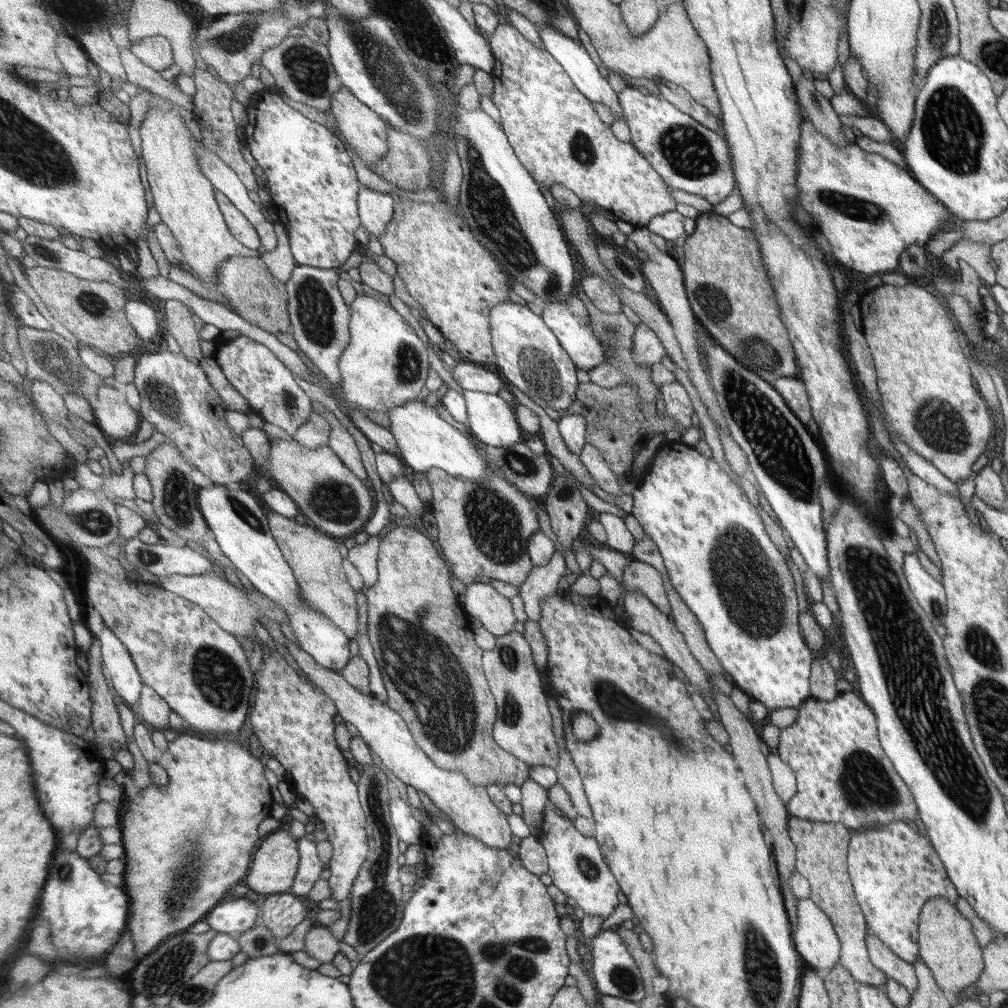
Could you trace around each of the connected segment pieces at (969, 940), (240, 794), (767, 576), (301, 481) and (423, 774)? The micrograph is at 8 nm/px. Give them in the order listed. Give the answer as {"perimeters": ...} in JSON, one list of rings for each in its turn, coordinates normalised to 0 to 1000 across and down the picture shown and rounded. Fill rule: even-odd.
{"perimeters":[[[[924,890],[915,899],[911,909],[911,950],[920,956],[932,980],[946,989],[964,975],[969,975],[974,966],[973,940],[969,931],[965,931],[965,921],[949,899],[938,890]]],[[[184,728],[169,735],[169,742],[160,752],[163,761],[169,769],[169,777],[159,781],[150,777],[146,782],[142,782],[139,788],[139,797],[130,797],[121,802],[122,841],[126,852],[125,864],[123,865],[122,878],[129,891],[129,908],[127,911],[127,927],[130,928],[135,937],[135,945],[138,952],[144,950],[152,944],[158,937],[166,933],[168,929],[175,925],[186,924],[191,917],[201,913],[201,909],[207,906],[216,898],[215,895],[221,891],[221,887],[231,881],[236,876],[241,876],[241,871],[245,869],[245,857],[247,863],[251,856],[251,843],[257,835],[257,815],[265,813],[271,804],[271,790],[269,790],[269,774],[265,774],[265,758],[263,750],[251,750],[249,744],[241,742],[235,738],[232,732],[220,731],[212,734],[202,734],[193,730]]],[[[659,437],[650,450],[649,457],[644,462],[643,469],[628,488],[627,496],[628,507],[626,510],[635,519],[641,532],[652,539],[670,586],[674,587],[674,591],[678,593],[682,602],[695,616],[701,640],[704,641],[705,647],[708,647],[709,651],[712,652],[721,669],[725,671],[725,675],[728,677],[727,681],[738,687],[745,694],[755,697],[762,706],[773,702],[793,702],[804,691],[801,673],[804,670],[804,659],[807,651],[801,645],[801,641],[797,639],[793,623],[791,623],[791,597],[789,597],[789,587],[787,587],[787,573],[785,573],[785,569],[781,565],[781,560],[777,558],[778,554],[775,553],[769,542],[763,538],[763,534],[761,534],[761,530],[757,526],[755,514],[751,512],[751,506],[749,506],[749,502],[745,502],[741,498],[741,492],[737,490],[737,486],[731,480],[725,478],[725,474],[707,458],[706,454],[704,455],[694,450],[688,443],[677,439],[677,438]]],[[[277,436],[268,440],[267,468],[270,480],[281,485],[316,526],[339,536],[361,524],[372,508],[373,497],[367,482],[355,473],[327,443],[309,446],[291,436]]],[[[283,633],[286,648],[292,653],[296,662],[313,679],[328,694],[334,698],[336,709],[348,718],[353,718],[358,731],[369,742],[372,751],[380,756],[404,780],[410,780],[425,789],[436,806],[451,816],[455,823],[478,833],[487,841],[503,842],[509,835],[509,825],[503,815],[503,808],[497,806],[484,787],[483,781],[469,780],[457,765],[439,764],[415,739],[404,715],[392,706],[385,698],[378,698],[371,691],[360,688],[348,681],[336,666],[328,665],[316,659],[304,645],[293,641]]]]}

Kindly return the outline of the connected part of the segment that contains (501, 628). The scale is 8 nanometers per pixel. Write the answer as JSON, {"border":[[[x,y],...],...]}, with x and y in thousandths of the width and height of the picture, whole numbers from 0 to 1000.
{"border":[[[485,579],[464,581],[459,601],[471,619],[480,621],[490,631],[499,632],[510,626],[513,613],[507,595]]]}

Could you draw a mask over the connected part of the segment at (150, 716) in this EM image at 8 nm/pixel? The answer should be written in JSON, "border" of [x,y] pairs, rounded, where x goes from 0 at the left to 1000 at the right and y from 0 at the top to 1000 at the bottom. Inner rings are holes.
{"border":[[[143,680],[138,694],[137,710],[157,723],[167,724],[170,706],[168,697],[153,683]]]}

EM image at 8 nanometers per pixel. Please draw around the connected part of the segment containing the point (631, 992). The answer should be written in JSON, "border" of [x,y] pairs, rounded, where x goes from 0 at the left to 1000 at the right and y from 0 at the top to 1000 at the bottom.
{"border":[[[600,922],[589,930],[586,944],[588,948],[584,955],[586,969],[594,984],[598,987],[618,989],[629,995],[635,995],[641,989],[641,979],[636,961],[612,922]]]}

